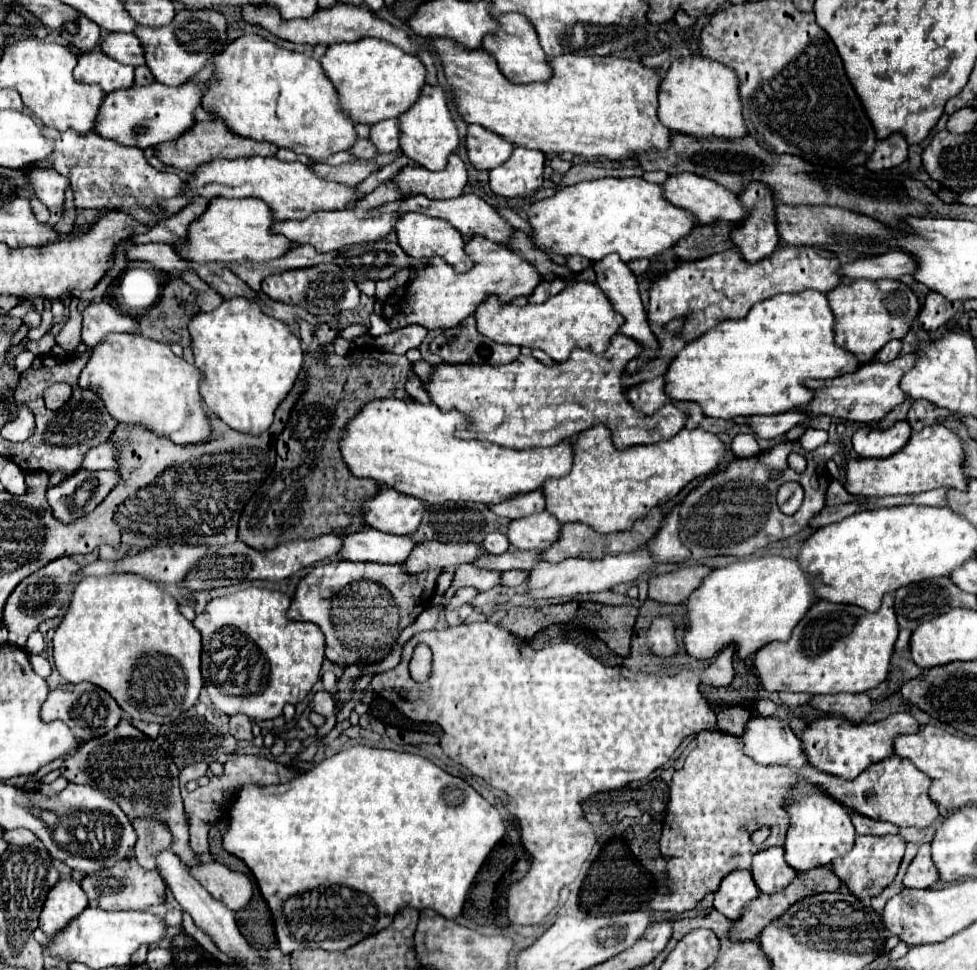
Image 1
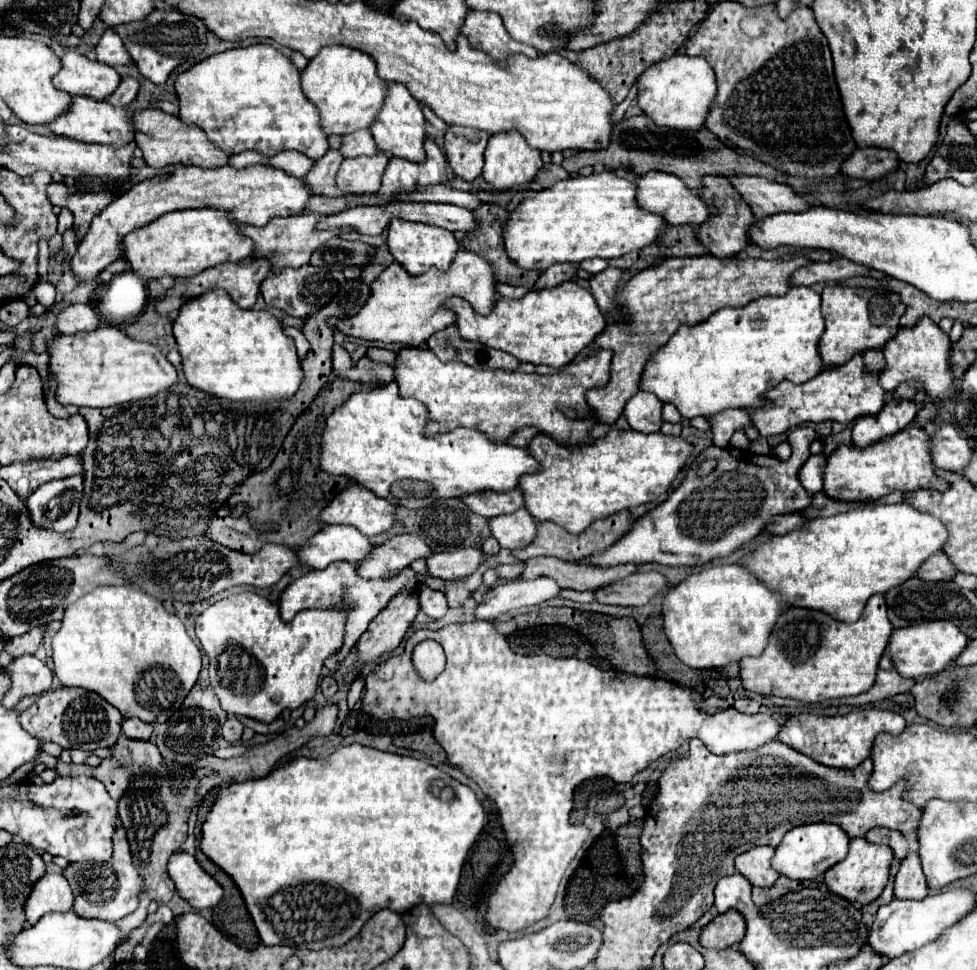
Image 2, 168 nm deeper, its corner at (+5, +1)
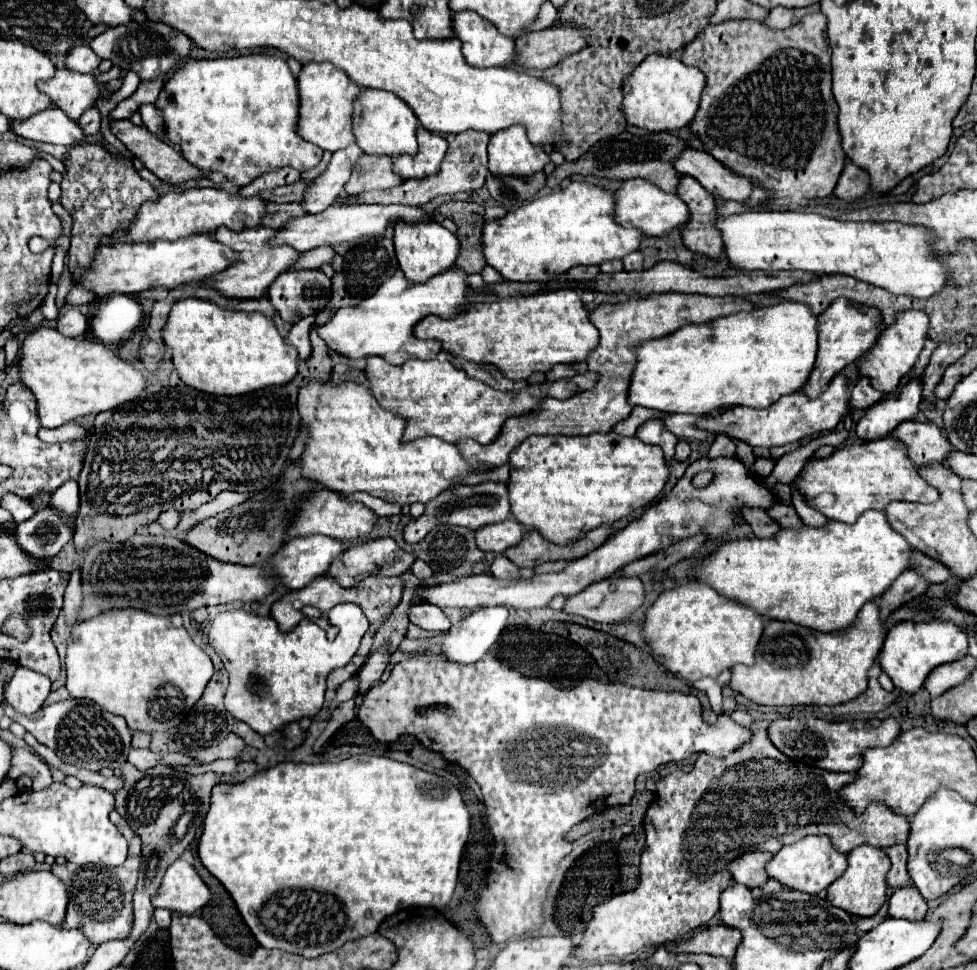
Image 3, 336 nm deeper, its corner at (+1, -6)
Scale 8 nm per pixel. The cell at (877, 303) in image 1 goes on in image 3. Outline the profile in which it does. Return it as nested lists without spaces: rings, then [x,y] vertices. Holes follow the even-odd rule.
[[[837,298],[821,316],[817,322],[819,330],[819,352],[817,352],[817,362],[815,368],[807,380],[807,386],[803,388],[807,396],[817,398],[821,392],[825,392],[825,386],[837,376],[843,368],[847,368],[851,362],[859,360],[871,346],[877,344],[877,336],[883,334],[885,324],[881,318],[881,312],[871,306],[857,306],[851,304],[845,298]]]

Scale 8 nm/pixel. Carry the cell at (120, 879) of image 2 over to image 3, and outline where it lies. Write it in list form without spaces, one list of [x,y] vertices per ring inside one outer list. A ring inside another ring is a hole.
[[[115,810],[111,812],[111,822],[119,828],[119,832],[129,842],[129,856],[123,862],[123,866],[87,868],[87,866],[67,862],[65,866],[53,864],[51,868],[51,872],[59,880],[63,880],[69,892],[69,908],[67,908],[63,928],[79,928],[81,932],[85,932],[85,936],[89,936],[89,940],[93,940],[95,946],[99,946],[105,940],[129,936],[131,926],[133,926],[133,892],[135,892],[135,882],[137,882],[137,872],[139,872],[139,862],[141,862],[139,858],[141,840]]]

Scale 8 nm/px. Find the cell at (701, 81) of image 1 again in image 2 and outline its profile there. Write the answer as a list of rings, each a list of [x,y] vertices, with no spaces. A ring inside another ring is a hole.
[[[673,55],[661,59],[657,61],[657,65],[649,65],[649,69],[645,69],[645,73],[641,73],[637,79],[637,105],[641,107],[641,111],[657,125],[671,129],[701,129],[709,115],[715,93],[715,73],[711,65],[701,57]]]

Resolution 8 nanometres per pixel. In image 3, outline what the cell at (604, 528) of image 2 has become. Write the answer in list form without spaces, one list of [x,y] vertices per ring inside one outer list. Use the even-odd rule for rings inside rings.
[[[599,526],[593,532],[589,532],[585,538],[573,542],[573,544],[553,544],[549,540],[545,540],[537,530],[531,530],[527,534],[527,538],[509,548],[509,552],[505,552],[505,556],[519,568],[533,568],[539,562],[547,562],[547,560],[575,560],[575,558],[583,558],[589,552],[593,552],[595,548],[599,548],[613,532],[611,526]]]

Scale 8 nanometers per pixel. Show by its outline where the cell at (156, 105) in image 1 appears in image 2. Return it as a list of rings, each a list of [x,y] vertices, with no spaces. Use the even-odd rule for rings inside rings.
[[[73,97],[73,109],[69,113],[61,113],[61,117],[57,117],[57,121],[51,121],[47,129],[53,135],[73,137],[85,143],[107,143],[113,147],[129,145],[135,135],[131,117],[125,117],[125,107],[113,107],[109,103],[95,101],[89,97]]]

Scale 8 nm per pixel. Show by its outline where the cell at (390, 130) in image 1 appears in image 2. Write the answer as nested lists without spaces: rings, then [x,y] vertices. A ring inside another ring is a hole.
[[[359,129],[353,131],[349,135],[343,137],[339,153],[343,155],[343,159],[353,159],[353,157],[361,157],[361,155],[375,155],[379,149],[369,133],[369,129]]]

